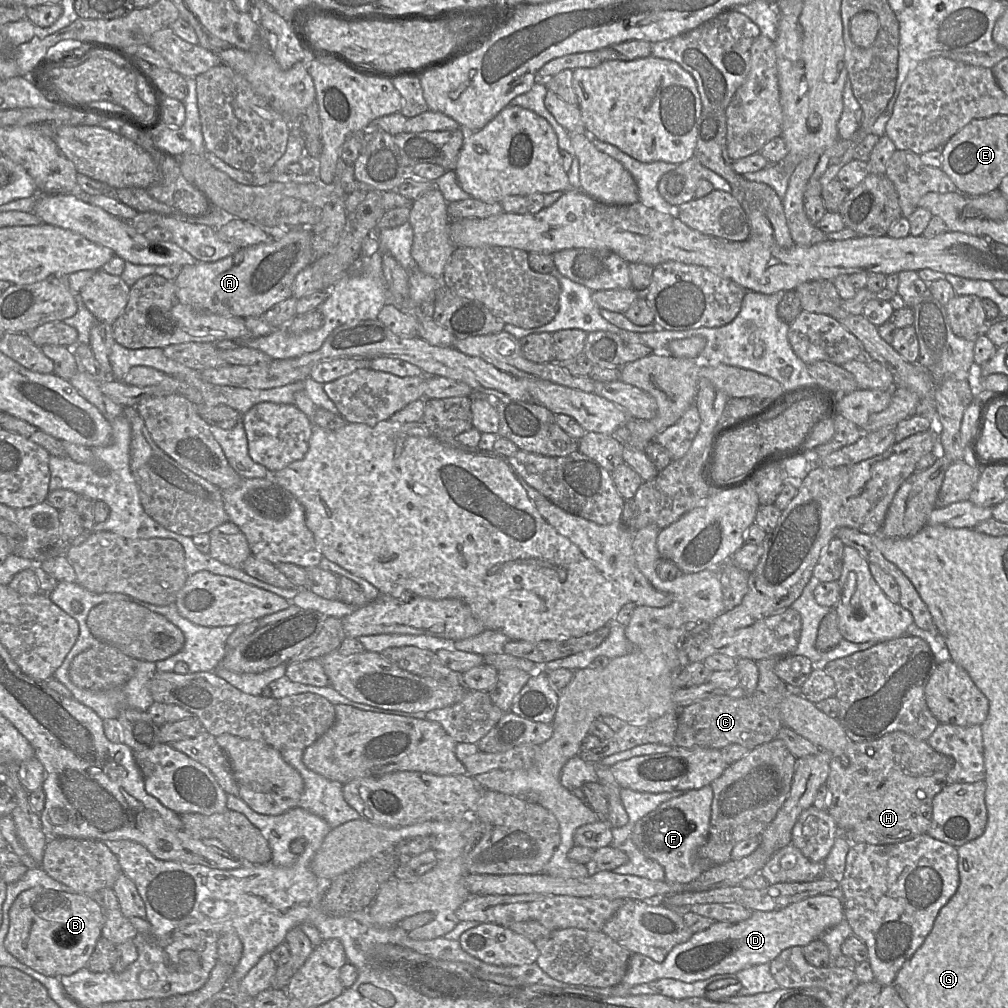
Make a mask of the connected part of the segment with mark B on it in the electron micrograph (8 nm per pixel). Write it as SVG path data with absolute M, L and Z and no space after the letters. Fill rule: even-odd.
M36 886L21 892L9 910L6 950L44 975L60 978L87 966L105 921L105 911L91 896Z

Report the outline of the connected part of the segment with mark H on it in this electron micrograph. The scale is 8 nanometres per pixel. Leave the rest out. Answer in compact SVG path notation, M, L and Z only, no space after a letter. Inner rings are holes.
M895 731L872 741L850 742L840 752L832 754L826 780L829 789L828 813L835 820L839 832L851 843L895 844L907 841L927 830L932 821L932 802L945 785L953 759L935 751L927 741Z

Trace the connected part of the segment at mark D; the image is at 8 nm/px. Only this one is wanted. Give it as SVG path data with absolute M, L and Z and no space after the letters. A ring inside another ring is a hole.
M816 895L779 910L754 910L748 919L740 922L716 921L706 930L694 933L688 941L674 946L662 962L642 954L632 954L627 972L619 985L631 988L662 978L694 982L716 974L736 974L754 965L770 963L786 948L804 947L820 939L822 934L843 920L844 907L839 899Z

